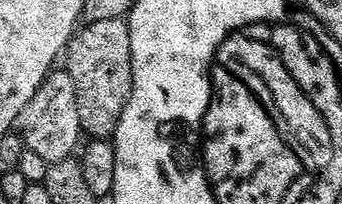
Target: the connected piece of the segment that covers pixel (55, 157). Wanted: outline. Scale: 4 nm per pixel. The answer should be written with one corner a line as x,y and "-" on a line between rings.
58,69
46,76
36,97
23,111
20,125
24,127
23,146
46,165
54,166
79,150
78,138
83,138
84,132
76,109
76,85
72,85
72,77
67,71

